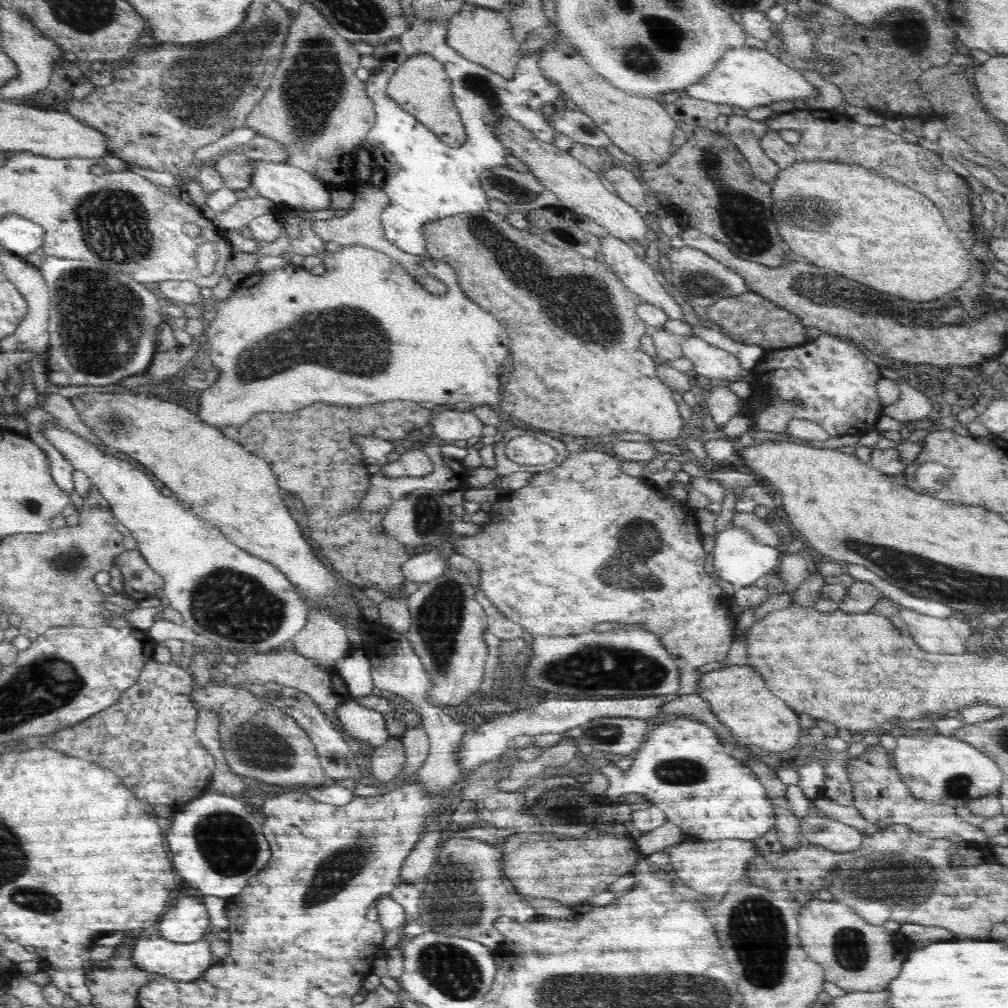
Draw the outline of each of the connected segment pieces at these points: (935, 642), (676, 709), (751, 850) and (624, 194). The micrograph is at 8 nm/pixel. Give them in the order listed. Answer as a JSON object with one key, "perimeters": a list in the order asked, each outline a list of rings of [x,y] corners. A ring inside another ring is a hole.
{"perimeters":[[[[902,607],[898,616],[906,624],[904,632],[910,635],[924,652],[957,655],[966,652],[967,636],[972,634],[972,628],[964,615],[960,618],[935,618]]],[[[698,692],[689,695],[678,695],[668,702],[668,704],[662,704],[662,712],[664,712],[664,714],[686,714],[686,716],[694,716],[694,719],[710,727],[717,736],[722,736],[722,740],[732,740],[735,736],[735,734],[712,713],[710,703],[704,701],[704,698],[702,698]]],[[[721,839],[715,842],[692,840],[667,848],[672,868],[684,885],[710,898],[723,896],[730,886],[747,880],[748,862],[759,856],[752,841],[741,839]]],[[[612,167],[604,170],[606,180],[614,186],[616,194],[633,207],[645,204],[645,192],[638,178],[634,177],[630,167]]]]}

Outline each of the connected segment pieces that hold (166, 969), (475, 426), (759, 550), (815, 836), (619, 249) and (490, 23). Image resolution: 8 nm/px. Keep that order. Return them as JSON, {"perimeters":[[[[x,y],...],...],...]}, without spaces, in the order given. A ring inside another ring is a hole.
{"perimeters":[[[[207,934],[203,940],[197,942],[178,943],[165,940],[162,936],[142,936],[140,940],[134,942],[131,962],[136,968],[146,972],[155,972],[159,976],[180,982],[192,982],[200,978],[200,975],[212,966],[213,953],[210,947],[210,939],[211,935]]],[[[446,410],[440,412],[434,420],[434,436],[454,442],[454,440],[467,440],[472,436],[481,436],[484,423],[474,415],[473,410],[458,412]]],[[[733,523],[715,535],[712,554],[717,576],[731,582],[735,588],[753,586],[758,578],[766,576],[777,568],[782,556],[782,552],[776,546],[764,546],[754,542],[750,532],[739,526],[734,528]]],[[[812,804],[808,816],[801,820],[801,833],[812,845],[838,853],[860,849],[864,838],[863,832],[822,815]]],[[[607,235],[599,238],[600,252],[605,258],[605,263],[612,269],[612,272],[632,291],[641,297],[642,302],[660,307],[670,319],[683,320],[684,312],[674,298],[664,290],[662,284],[656,278],[656,272],[646,263],[644,259],[638,257],[630,245],[620,240],[618,237]]],[[[466,3],[448,20],[447,45],[461,54],[466,60],[476,62],[492,72],[512,80],[517,64],[521,59],[519,44],[512,35],[511,22],[507,14],[488,7]]]]}

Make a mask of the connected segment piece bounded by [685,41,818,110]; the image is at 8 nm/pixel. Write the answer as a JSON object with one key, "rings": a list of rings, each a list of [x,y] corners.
{"rings":[[[751,41],[747,45],[727,50],[706,76],[687,86],[685,90],[689,97],[698,100],[740,106],[744,110],[750,110],[780,100],[815,97],[818,94],[817,88],[807,81],[805,74],[803,71],[790,69],[780,59],[765,49],[756,47]]]}

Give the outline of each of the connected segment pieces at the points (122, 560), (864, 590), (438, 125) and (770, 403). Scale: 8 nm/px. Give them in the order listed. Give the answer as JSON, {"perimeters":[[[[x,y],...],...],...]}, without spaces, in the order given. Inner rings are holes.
{"perimeters":[[[[137,548],[116,556],[114,566],[122,571],[124,596],[133,601],[152,597],[158,588],[164,587],[164,579],[146,562]]],[[[856,580],[843,592],[839,610],[847,614],[869,613],[883,596],[883,592],[870,582]]],[[[420,52],[412,55],[404,64],[401,64],[388,81],[386,95],[399,108],[411,114],[413,118],[428,128],[430,133],[434,133],[445,146],[461,147],[466,141],[465,128],[451,92],[451,80],[446,74],[444,65],[431,54]]],[[[822,334],[814,341],[793,348],[767,350],[763,359],[756,362],[752,378],[748,381],[754,391],[752,398],[746,399],[743,406],[750,418],[749,429],[784,434],[788,430],[788,422],[796,418],[819,424],[830,436],[864,436],[877,430],[878,420],[883,415],[884,406],[878,399],[876,388],[881,378],[880,370],[872,360],[868,360],[851,342],[843,342],[834,335]],[[796,399],[804,403],[804,408],[793,403]]]]}

